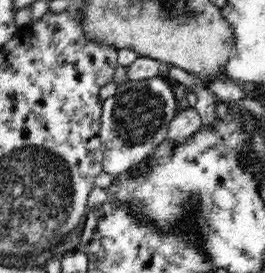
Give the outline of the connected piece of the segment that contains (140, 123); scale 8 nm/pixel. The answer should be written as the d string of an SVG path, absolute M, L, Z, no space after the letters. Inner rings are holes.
M165 74L144 80L128 80L118 84L114 96L103 100L99 137L104 172L116 177L136 168L166 140L170 122L180 110L173 85Z

